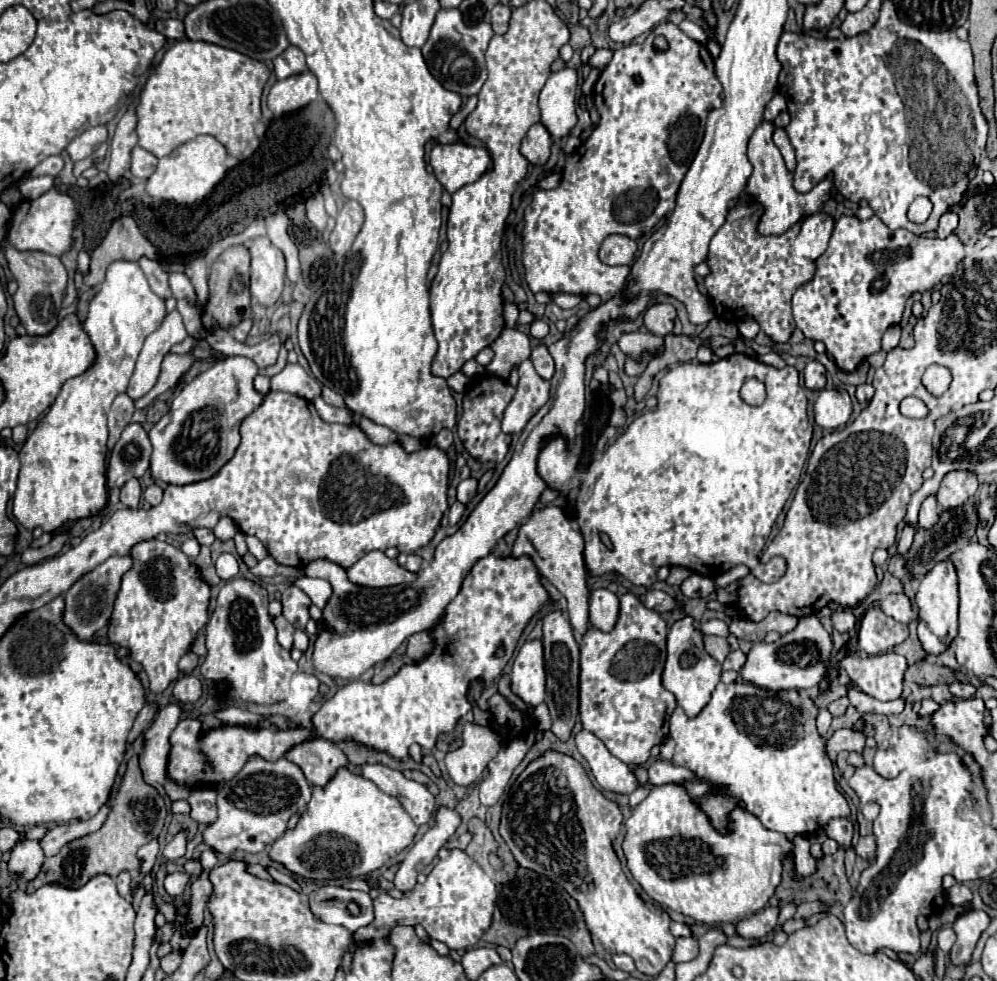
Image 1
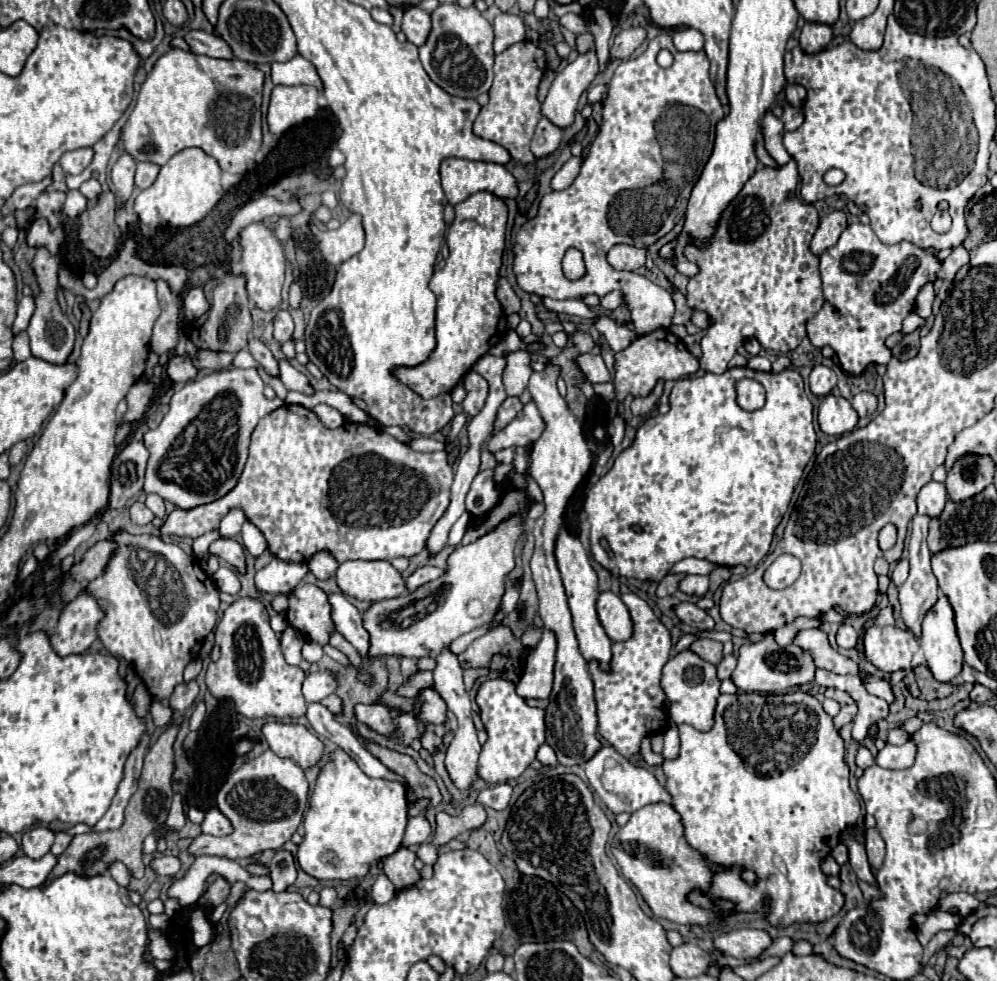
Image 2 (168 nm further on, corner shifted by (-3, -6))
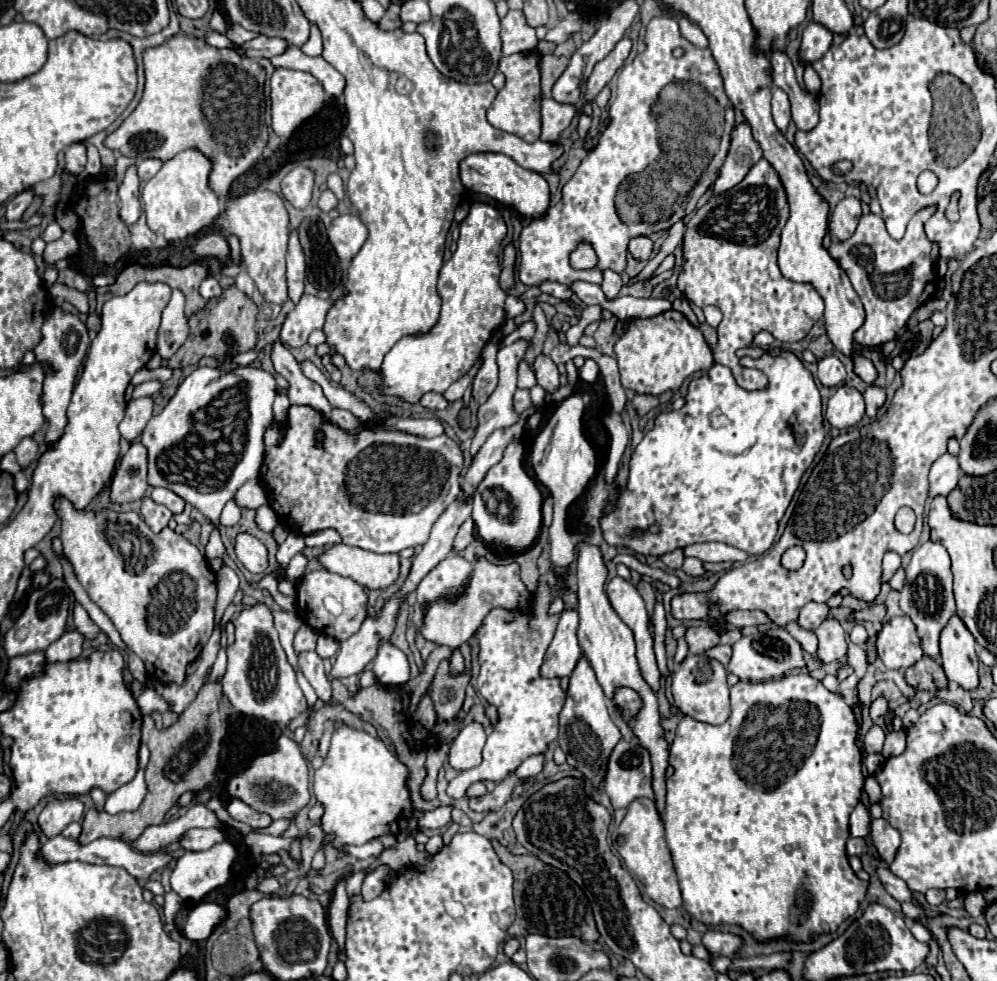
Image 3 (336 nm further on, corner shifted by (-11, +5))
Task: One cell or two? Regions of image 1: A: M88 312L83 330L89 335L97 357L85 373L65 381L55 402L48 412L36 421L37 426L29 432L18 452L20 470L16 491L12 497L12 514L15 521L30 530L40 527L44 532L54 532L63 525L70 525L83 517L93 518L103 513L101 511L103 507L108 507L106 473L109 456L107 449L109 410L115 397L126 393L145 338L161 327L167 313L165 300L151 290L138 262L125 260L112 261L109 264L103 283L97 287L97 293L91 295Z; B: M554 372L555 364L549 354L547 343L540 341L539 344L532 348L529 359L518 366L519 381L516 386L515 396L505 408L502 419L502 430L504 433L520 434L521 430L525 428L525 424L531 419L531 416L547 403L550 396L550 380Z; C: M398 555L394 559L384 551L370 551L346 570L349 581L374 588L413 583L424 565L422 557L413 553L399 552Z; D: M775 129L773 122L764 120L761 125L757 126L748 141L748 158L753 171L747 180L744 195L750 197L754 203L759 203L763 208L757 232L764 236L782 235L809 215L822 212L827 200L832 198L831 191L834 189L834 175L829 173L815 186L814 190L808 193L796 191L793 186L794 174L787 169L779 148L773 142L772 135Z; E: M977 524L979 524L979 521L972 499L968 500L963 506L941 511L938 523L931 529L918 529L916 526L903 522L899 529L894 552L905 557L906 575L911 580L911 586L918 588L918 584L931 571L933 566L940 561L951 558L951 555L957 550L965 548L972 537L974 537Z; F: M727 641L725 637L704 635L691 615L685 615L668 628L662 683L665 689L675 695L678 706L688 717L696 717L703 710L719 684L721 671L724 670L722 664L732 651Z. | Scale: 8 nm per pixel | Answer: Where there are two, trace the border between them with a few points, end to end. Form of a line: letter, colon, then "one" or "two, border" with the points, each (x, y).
A: one
B: two, border (529, 358), (533, 368), (541, 376), (549, 380)
C: two, border (396, 559), (409, 571), (417, 573)
D: one
E: two, border (917, 528), (912, 542), (905, 556)
F: two, border (704, 635), (704, 649), (721, 664)

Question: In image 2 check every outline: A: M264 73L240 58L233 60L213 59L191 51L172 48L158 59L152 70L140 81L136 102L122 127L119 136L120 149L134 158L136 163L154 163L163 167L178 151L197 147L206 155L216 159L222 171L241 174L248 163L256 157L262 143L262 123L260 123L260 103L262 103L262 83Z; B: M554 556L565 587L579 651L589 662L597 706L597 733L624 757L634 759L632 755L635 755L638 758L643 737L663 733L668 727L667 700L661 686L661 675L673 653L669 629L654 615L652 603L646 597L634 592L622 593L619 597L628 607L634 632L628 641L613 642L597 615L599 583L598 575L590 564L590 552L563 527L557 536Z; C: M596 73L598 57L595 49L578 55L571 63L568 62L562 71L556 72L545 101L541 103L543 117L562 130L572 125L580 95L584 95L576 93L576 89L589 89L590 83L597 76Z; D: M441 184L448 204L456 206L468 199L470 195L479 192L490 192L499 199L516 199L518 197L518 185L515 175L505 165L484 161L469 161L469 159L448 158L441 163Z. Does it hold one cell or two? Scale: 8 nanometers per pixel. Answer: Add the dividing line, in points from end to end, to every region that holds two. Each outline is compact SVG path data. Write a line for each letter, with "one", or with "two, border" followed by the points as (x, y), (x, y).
A: one
B: two, border (613, 642), (611, 644), (612, 656), (609, 671), (603, 670), (595, 660), (589, 662)
C: one
D: one

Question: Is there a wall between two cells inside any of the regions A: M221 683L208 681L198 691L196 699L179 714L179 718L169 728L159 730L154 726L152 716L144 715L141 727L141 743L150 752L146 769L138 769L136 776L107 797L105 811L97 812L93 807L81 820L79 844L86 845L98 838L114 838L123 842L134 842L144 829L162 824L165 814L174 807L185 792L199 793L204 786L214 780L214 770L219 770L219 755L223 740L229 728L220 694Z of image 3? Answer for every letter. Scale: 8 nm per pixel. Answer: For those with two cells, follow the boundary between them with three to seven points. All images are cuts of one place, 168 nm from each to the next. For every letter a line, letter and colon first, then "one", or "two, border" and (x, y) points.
A: two, border (145, 769), (146, 793), (139, 805), (131, 811), (112, 814), (104, 811)

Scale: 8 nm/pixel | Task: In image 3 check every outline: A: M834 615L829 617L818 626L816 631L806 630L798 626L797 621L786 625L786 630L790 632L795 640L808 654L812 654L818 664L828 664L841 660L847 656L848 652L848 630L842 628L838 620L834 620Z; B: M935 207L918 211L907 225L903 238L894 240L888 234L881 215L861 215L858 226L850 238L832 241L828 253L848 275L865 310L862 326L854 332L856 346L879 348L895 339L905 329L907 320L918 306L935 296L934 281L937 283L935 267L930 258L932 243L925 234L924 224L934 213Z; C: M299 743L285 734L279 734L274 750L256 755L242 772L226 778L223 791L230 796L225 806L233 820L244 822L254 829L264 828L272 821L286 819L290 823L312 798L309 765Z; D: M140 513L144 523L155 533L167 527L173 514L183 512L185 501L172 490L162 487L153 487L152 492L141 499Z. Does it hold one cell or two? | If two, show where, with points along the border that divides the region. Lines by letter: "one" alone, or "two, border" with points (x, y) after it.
A: two, border (815, 631), (818, 643), (817, 655), (823, 663)
B: one
C: two, border (230, 798), (236, 797), (241, 799), (253, 809), (267, 814), (273, 820)
D: two, border (147, 495), (165, 505), (173, 513)

